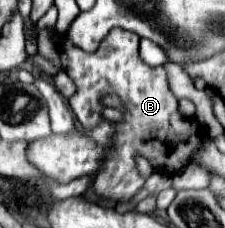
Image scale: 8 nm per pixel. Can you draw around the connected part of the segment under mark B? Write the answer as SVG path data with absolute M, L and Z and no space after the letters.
M112 29L94 53L70 45L66 39L58 47L62 67L76 83L76 93L68 99L68 105L84 129L94 129L98 123L106 121L100 113L106 107L102 103L104 95L118 95L126 109L124 119L114 123L114 141L106 151L102 169L98 169L92 179L94 193L116 203L128 203L144 187L146 179L136 165L138 155L148 159L154 171L164 171L168 175L176 175L188 165L204 167L200 153L204 131L200 123L194 117L178 113L178 99L170 93L164 69L150 67L138 57L138 39L138 35L126 29Z

